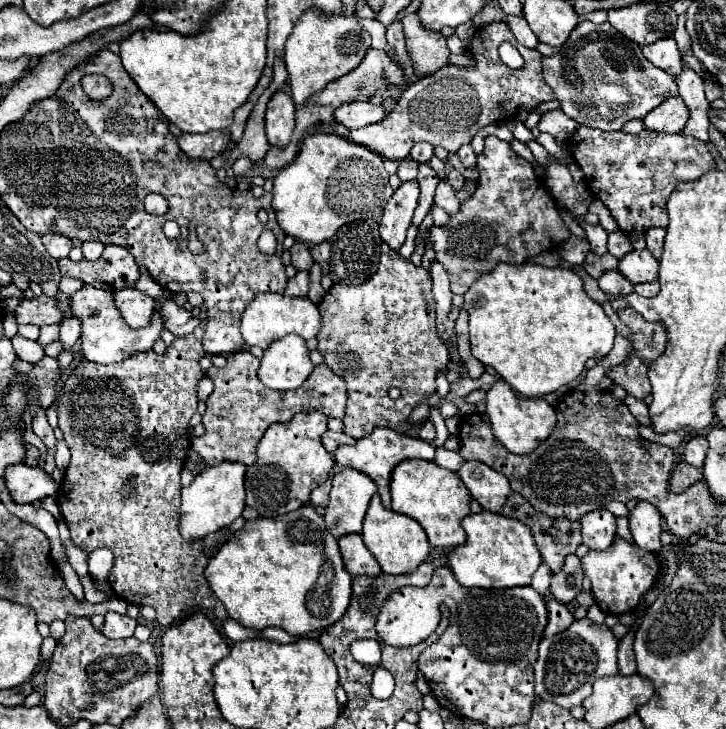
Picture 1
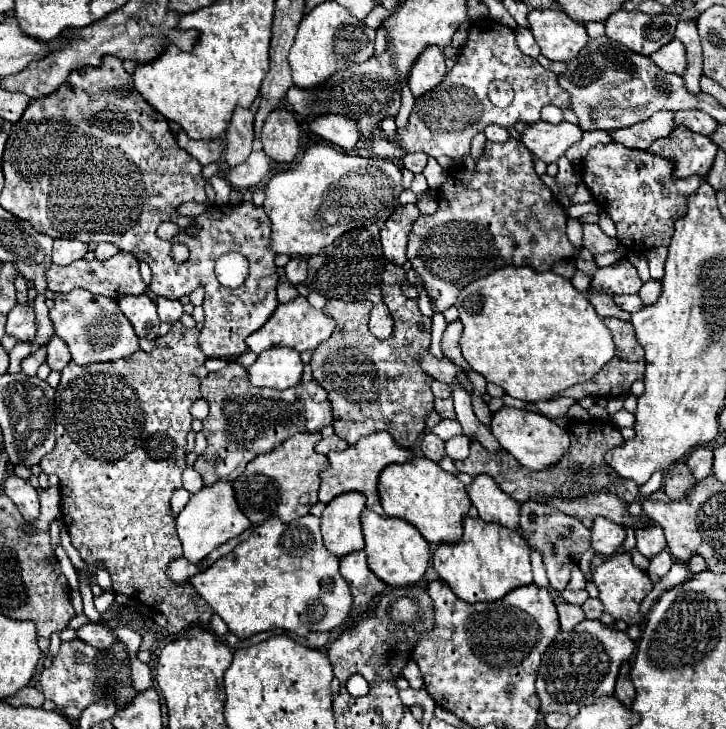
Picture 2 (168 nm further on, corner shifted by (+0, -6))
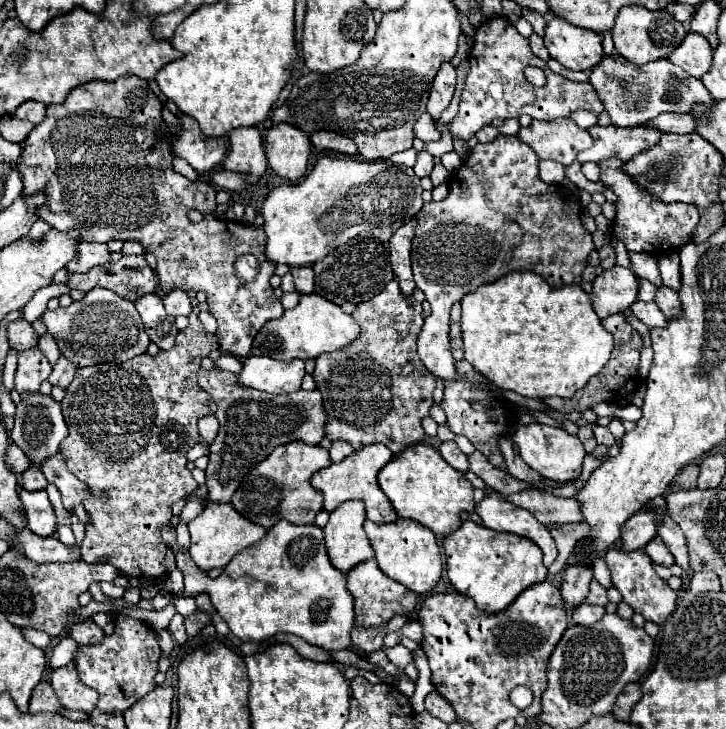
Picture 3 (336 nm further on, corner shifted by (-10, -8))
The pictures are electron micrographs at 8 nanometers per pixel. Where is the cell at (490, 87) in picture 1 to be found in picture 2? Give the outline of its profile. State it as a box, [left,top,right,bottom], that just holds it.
[386,18,570,158]

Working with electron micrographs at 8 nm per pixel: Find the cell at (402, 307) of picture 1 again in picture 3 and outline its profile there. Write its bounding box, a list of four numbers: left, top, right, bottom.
[312,278,436,454]

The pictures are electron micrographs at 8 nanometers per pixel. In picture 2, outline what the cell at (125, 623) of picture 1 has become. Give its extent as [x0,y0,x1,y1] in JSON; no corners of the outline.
[78,622,118,650]

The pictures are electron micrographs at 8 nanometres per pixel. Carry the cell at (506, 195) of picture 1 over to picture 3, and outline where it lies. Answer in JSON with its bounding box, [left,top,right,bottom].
[412,136,594,380]

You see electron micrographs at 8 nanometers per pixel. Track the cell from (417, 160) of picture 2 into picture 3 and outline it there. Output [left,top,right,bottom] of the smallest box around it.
[414,152,434,178]

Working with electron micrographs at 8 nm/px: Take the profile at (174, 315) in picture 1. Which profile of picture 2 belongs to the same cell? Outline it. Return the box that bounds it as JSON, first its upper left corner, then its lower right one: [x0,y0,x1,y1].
[156,298,184,324]

